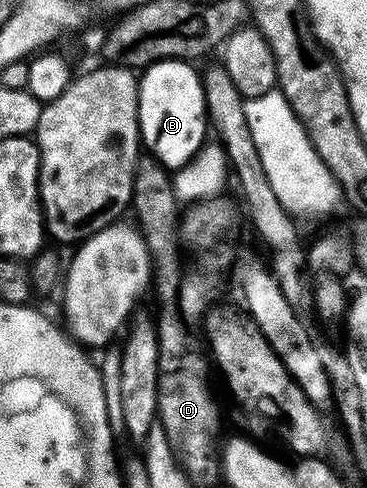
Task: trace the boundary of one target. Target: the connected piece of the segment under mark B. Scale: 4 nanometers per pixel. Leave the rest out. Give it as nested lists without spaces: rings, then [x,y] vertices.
[[[169,57],[161,59],[150,67],[143,68],[139,76],[140,84],[140,138],[147,154],[158,160],[165,169],[179,169],[191,163],[201,154],[204,134],[210,131],[208,106],[204,100],[204,80],[199,70],[191,67],[191,62]]]

